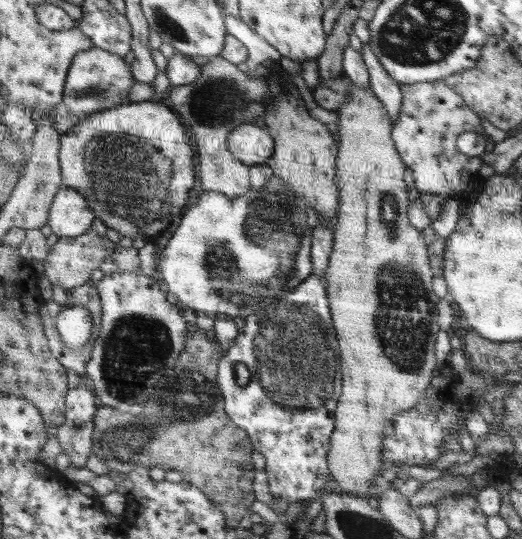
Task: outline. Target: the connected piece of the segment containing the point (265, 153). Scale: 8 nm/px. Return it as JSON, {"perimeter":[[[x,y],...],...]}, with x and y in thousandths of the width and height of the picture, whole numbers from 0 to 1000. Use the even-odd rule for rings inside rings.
{"perimeter":[[[489,228],[460,230],[437,260],[441,284],[471,308],[510,302],[529,284],[527,258]]]}

